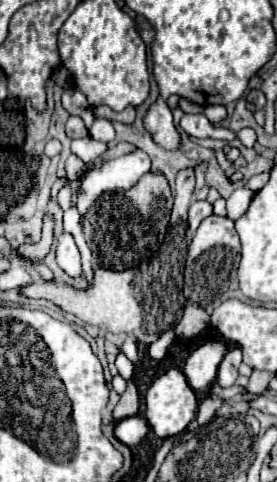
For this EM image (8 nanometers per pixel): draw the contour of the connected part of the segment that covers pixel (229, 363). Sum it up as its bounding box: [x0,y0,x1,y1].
[216,347,242,387]

